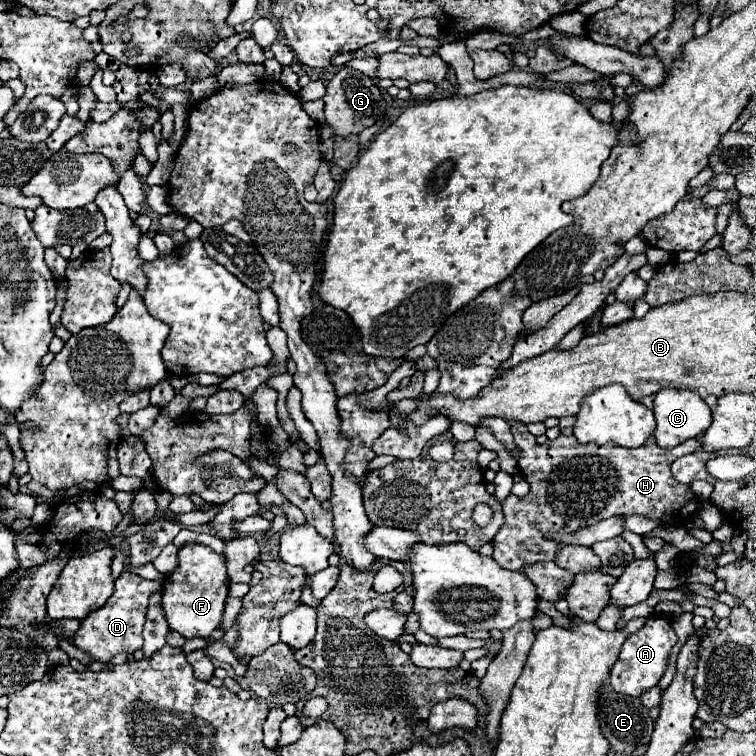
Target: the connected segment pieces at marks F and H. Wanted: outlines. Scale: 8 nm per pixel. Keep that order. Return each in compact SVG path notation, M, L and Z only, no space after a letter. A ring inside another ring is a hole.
M184 545L184 547L180 547L178 549L178 561L180 563L178 563L176 571L166 577L166 583L162 587L162 607L164 607L164 613L166 613L166 621L168 621L172 631L178 631L186 639L194 639L194 637L208 639L212 635L212 631L220 629L220 625L222 625L224 601L226 601L226 595L228 595L226 563L218 553L214 553L206 545Z
M510 421L510 429L516 433L516 447L522 451L518 467L530 483L530 493L526 497L510 494L502 503L504 525L492 541L492 557L504 569L518 571L528 563L552 561L560 545L546 539L550 531L576 531L576 527L592 525L600 519L632 513L660 525L690 525L698 513L694 491L670 475L670 465L678 457L698 451L700 443L696 439L688 439L672 449L662 449L656 445L654 437L648 437L642 447L620 453L620 447L616 445L608 445L608 451L604 451L604 447L594 443L580 445L576 437L566 435L538 445L526 425L514 425ZM608 479L616 479L610 495Z

